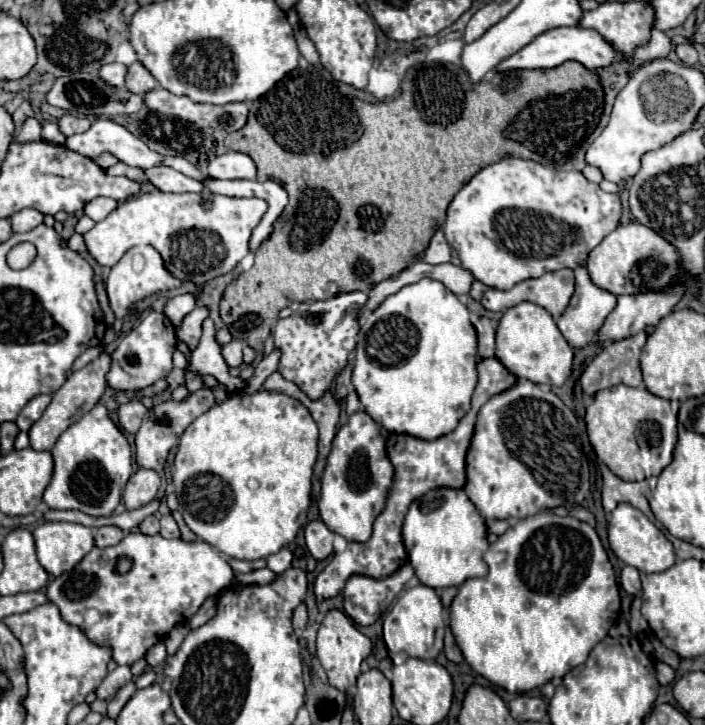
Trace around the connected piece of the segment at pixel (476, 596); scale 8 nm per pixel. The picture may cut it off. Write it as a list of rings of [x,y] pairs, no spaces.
[[[540,512],[540,514],[534,514],[534,516],[528,516],[526,520],[520,520],[516,526],[512,526],[510,530],[506,530],[494,544],[490,544],[488,552],[484,554],[484,562],[488,564],[488,574],[484,578],[470,578],[466,580],[456,598],[452,600],[452,606],[450,606],[450,628],[454,632],[454,638],[456,638],[456,644],[460,646],[462,654],[464,654],[464,660],[472,666],[474,672],[478,672],[480,676],[484,676],[486,680],[490,680],[492,684],[516,694],[516,692],[528,692],[532,688],[538,688],[546,682],[550,682],[552,678],[562,678],[570,668],[576,668],[580,664],[586,662],[590,650],[606,638],[608,634],[608,628],[612,626],[612,622],[616,620],[618,616],[618,610],[620,610],[620,590],[618,590],[618,584],[616,584],[616,574],[614,574],[614,568],[608,560],[608,554],[596,534],[596,530],[582,522],[582,520],[576,520],[572,516],[556,516],[556,514],[548,514],[548,512]]]

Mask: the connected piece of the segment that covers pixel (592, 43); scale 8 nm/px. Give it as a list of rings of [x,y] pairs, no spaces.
[[[562,26],[562,28],[552,28],[550,32],[542,32],[536,36],[530,44],[520,48],[514,56],[508,56],[496,66],[496,72],[504,70],[520,70],[520,68],[554,68],[560,66],[566,60],[578,60],[584,64],[588,70],[598,70],[614,60],[618,60],[618,52],[596,32],[596,30],[586,30],[580,26]]]

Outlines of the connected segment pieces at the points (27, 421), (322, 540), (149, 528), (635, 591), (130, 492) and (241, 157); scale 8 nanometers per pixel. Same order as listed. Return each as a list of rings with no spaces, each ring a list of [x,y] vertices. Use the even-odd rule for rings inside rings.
[[[40,394],[40,396],[32,398],[32,400],[22,408],[22,412],[18,414],[16,426],[18,426],[22,432],[28,432],[30,426],[42,416],[42,412],[46,410],[48,404],[50,404],[50,396],[48,396],[48,394]]]
[[[322,520],[310,522],[304,530],[304,536],[306,536],[306,548],[314,560],[324,560],[332,554],[334,532],[328,530]]]
[[[148,516],[148,518],[144,518],[142,522],[140,522],[140,532],[142,534],[150,534],[150,536],[154,536],[154,534],[158,534],[158,530],[160,530],[160,522],[158,522],[158,516]]]
[[[624,566],[622,574],[620,574],[620,584],[622,588],[632,594],[632,596],[640,596],[640,576],[638,570],[632,566]]]
[[[144,468],[136,470],[130,476],[130,480],[128,480],[126,488],[124,488],[124,494],[122,494],[122,500],[124,500],[126,508],[136,510],[136,508],[142,508],[144,504],[152,502],[156,498],[156,494],[158,494],[160,482],[162,480],[160,480],[158,472],[144,470]]]
[[[226,152],[226,154],[210,160],[208,174],[212,178],[224,178],[224,180],[236,180],[236,178],[254,180],[256,178],[256,164],[252,162],[252,158],[248,154]]]

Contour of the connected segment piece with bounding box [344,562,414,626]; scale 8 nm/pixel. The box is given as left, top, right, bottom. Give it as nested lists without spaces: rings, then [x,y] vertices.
[[[408,562],[398,572],[378,580],[362,574],[350,576],[344,586],[344,612],[360,626],[374,624],[412,576],[414,570]]]

